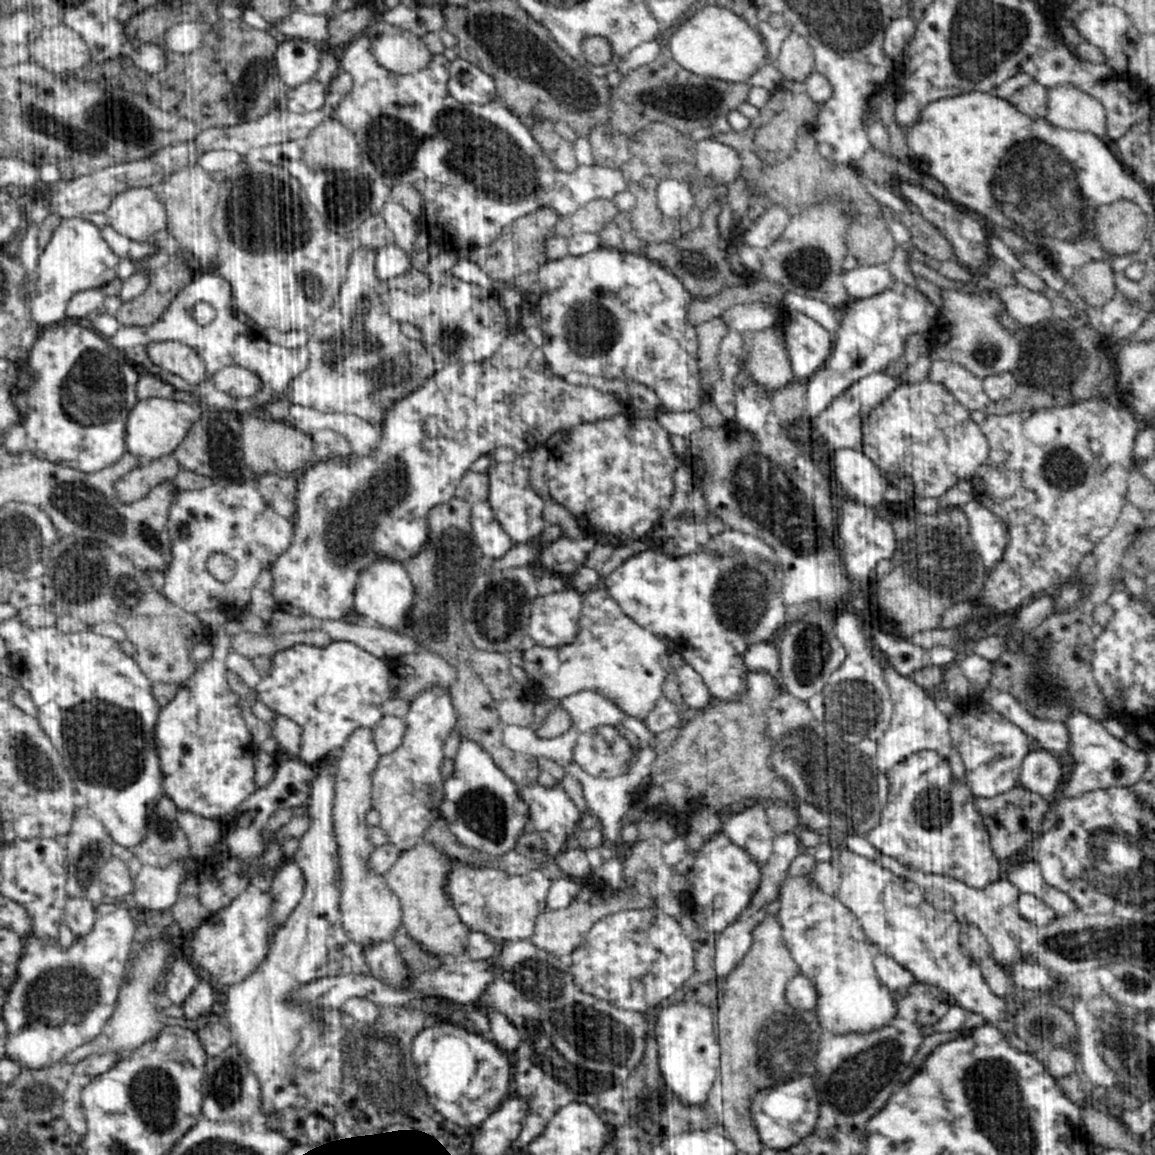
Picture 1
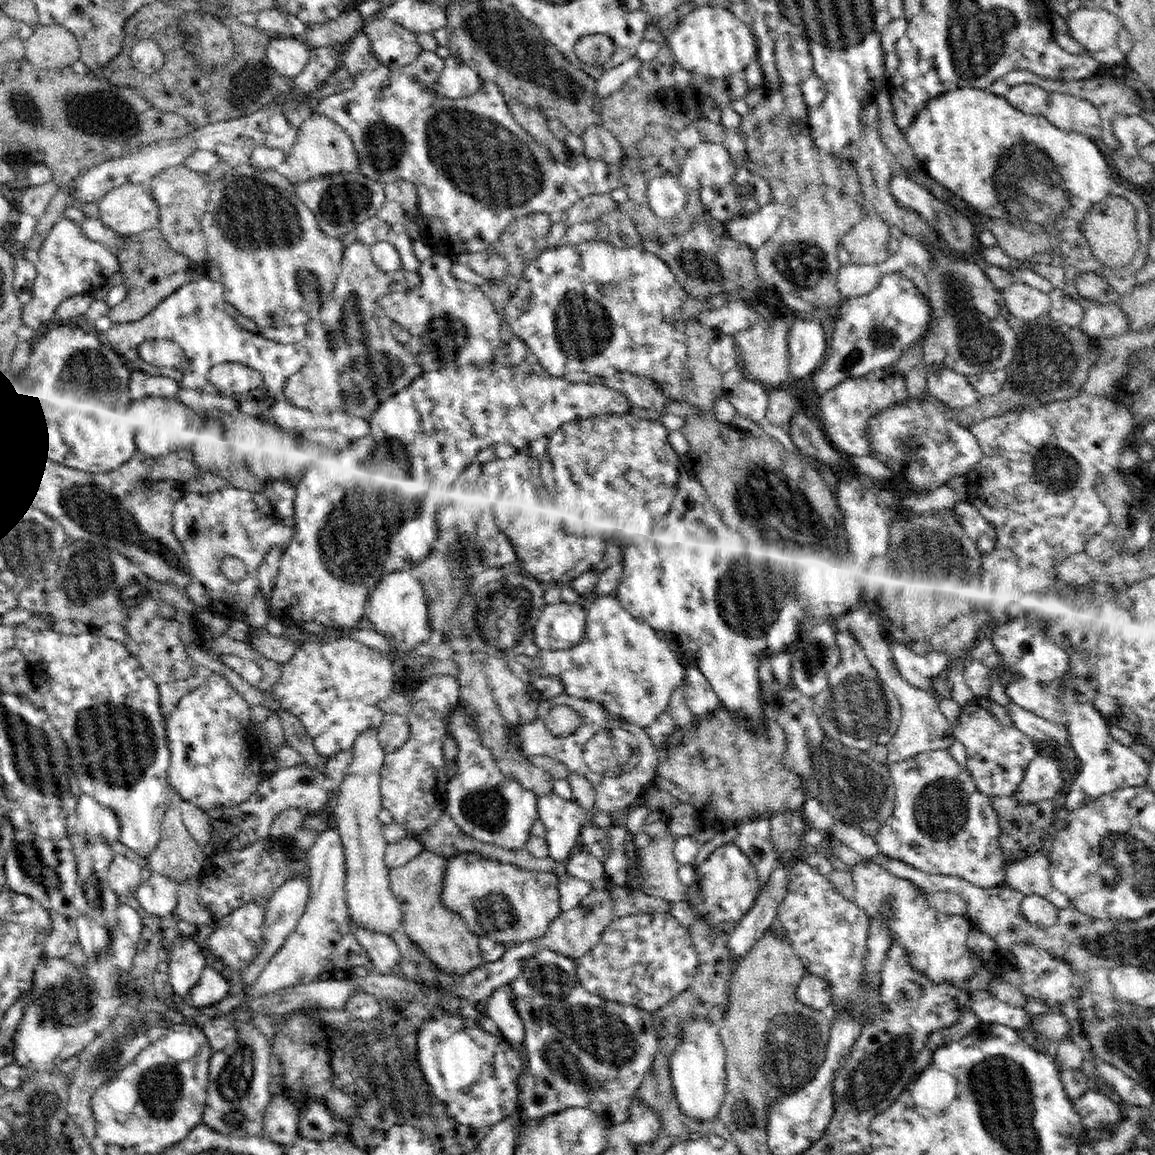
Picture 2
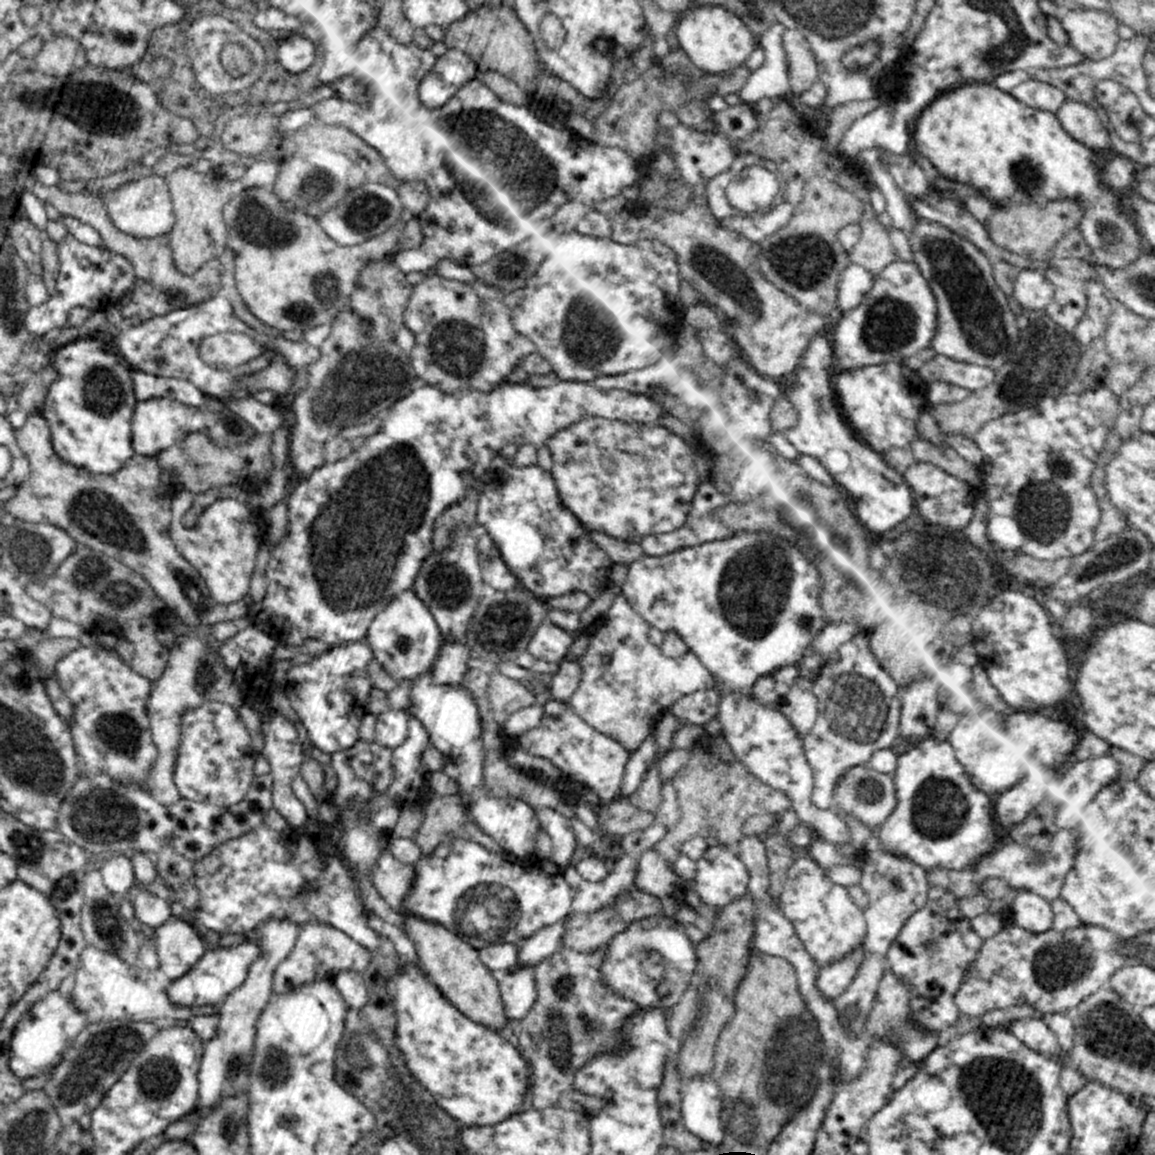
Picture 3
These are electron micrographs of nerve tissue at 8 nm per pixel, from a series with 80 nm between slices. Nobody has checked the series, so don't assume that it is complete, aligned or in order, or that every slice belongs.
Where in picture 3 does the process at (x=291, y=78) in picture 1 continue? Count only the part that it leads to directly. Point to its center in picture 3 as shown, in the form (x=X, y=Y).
(x=296, y=53)

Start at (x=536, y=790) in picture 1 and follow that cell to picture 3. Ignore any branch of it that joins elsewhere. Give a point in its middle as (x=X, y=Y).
(x=558, y=827)

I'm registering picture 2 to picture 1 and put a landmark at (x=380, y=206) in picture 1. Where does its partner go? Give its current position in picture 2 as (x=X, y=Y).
(x=373, y=205)

